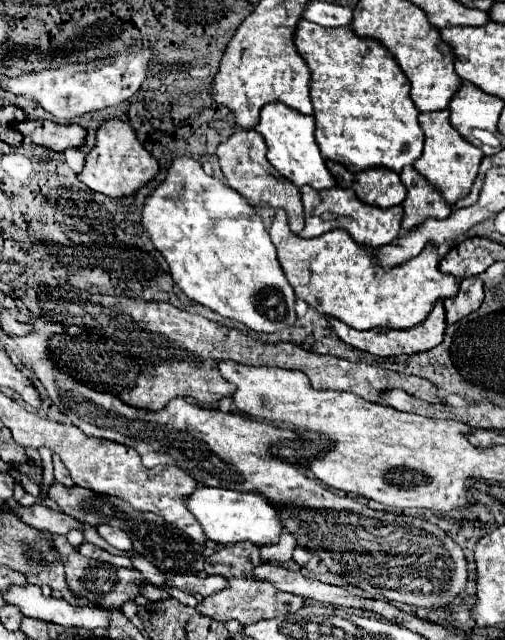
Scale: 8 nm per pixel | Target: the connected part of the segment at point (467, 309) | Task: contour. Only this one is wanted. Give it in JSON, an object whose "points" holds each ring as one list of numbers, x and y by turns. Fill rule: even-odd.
{"points":[[463,278,461,290,453,298,445,298,447,322,457,322,463,316,475,312,483,302,483,282,481,278]]}

